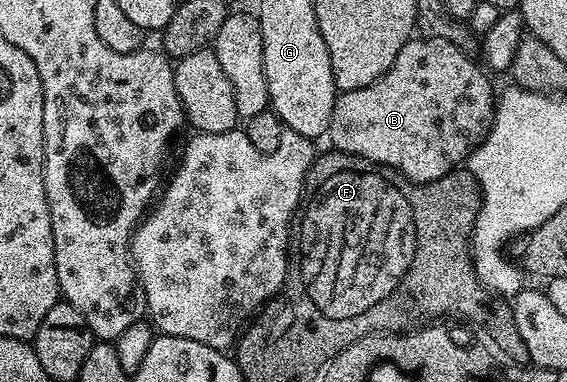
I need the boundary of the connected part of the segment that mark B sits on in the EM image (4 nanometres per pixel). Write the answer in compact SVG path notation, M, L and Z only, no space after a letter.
M412 37L408 43L401 45L401 53L397 53L393 65L389 65L387 72L377 81L373 81L361 89L353 89L352 91L336 94L335 104L333 105L333 117L329 121L329 129L327 130L329 140L331 139L330 146L334 150L344 151L345 153L356 155L362 159L368 159L374 163L392 167L395 171L401 172L406 179L411 179L415 183L437 181L437 177L445 177L450 171L456 170L466 160L467 156L483 142L485 136L487 136L487 130L491 127L491 122L495 120L495 105L497 102L496 92L491 92L491 83L487 80L488 72L478 62L475 64L468 52L462 51L457 45L450 43L448 39L438 37L426 38L419 39L419 37Z

